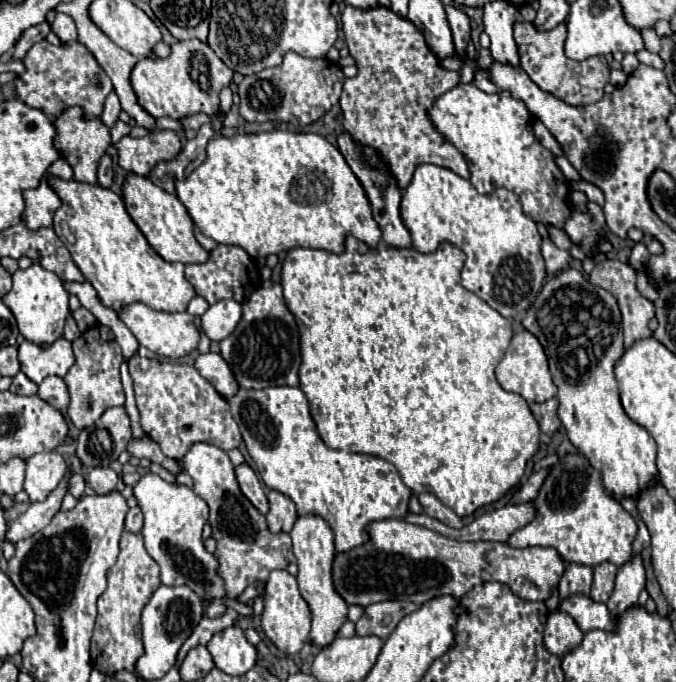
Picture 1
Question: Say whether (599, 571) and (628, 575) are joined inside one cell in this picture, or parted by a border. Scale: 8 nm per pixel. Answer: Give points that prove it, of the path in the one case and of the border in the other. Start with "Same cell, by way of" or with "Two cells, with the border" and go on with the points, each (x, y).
Two cells, with the border (606, 604), (609, 601), (609, 598), (611, 597), (611, 594), (614, 590), (614, 583), (618, 572), (618, 567)

